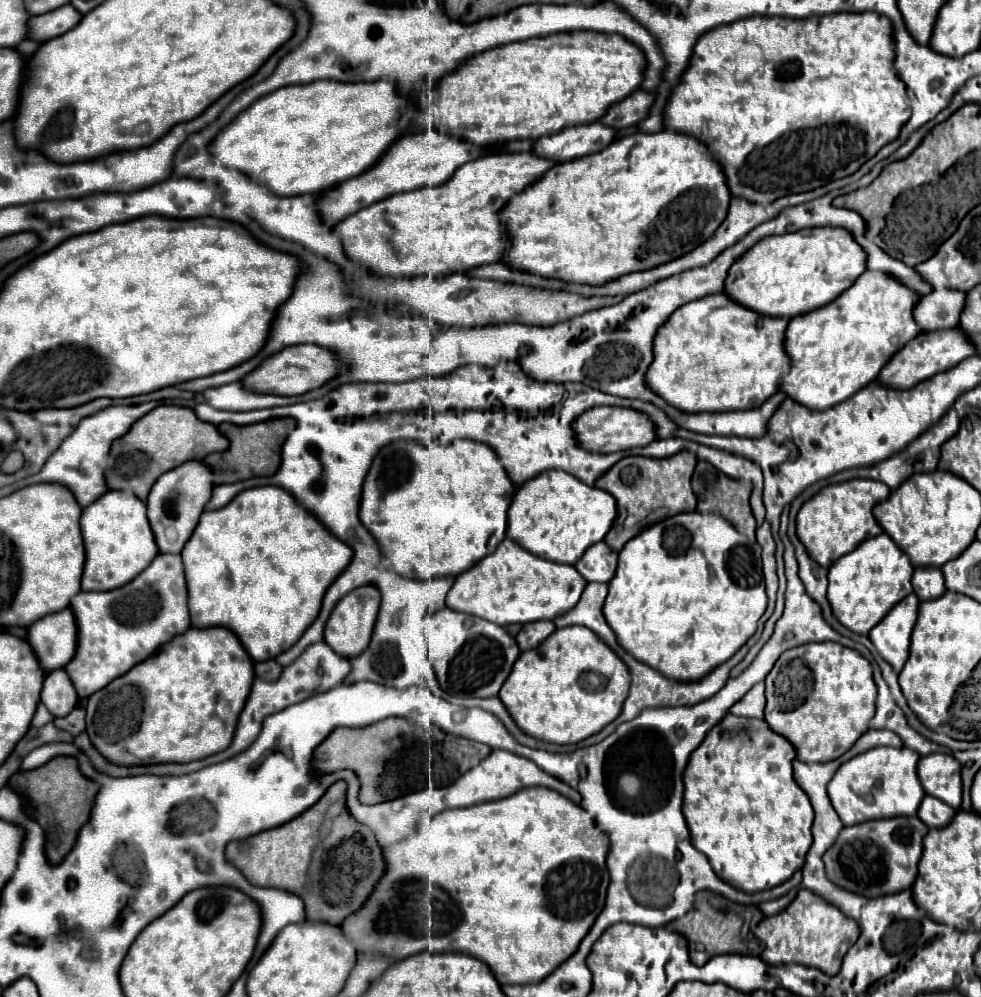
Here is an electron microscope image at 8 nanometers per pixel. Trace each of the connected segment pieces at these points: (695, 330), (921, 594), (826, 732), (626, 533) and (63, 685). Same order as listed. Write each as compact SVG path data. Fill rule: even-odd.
M711 294L681 306L657 330L653 338L653 362L645 374L645 386L661 396L667 404L687 414L699 412L731 412L761 406L779 388L779 376L787 374L789 360L783 352L783 332L789 318L769 318L751 312L725 294Z
M917 568L911 578L911 584L913 584L913 592L917 594L921 602L935 600L945 594L945 582L943 582L941 570L919 570Z
M831 642L805 644L783 652L775 662L773 670L767 674L765 722L771 726L775 734L787 738L793 744L797 760L807 764L831 762L841 754L845 754L857 742L857 738L867 732L869 720L875 714L875 696L877 688L873 682L871 666L859 652Z
M679 452L671 458L643 458L629 456L619 460L611 470L607 470L597 482L595 488L609 492L617 500L617 518L607 532L605 542L619 552L627 540L637 536L649 524L665 520L681 512L695 510L695 494L691 490L691 474L695 470L697 458L691 452Z
M61 668L55 670L55 674L47 674L41 690L41 702L55 718L63 718L75 708L77 694Z

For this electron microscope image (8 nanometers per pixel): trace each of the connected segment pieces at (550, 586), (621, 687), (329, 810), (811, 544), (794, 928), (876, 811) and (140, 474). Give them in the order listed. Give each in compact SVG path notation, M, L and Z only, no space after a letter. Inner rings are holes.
M505 538L493 554L455 578L447 594L447 608L489 620L499 626L553 620L579 602L585 584L587 582L573 566L547 562Z
M569 626L555 630L551 638L519 656L519 662L515 662L513 672L499 692L499 698L503 700L507 712L515 718L515 724L527 736L551 744L575 744L601 732L619 716L621 706L629 694L629 682L631 678L627 666L613 654L609 646L605 646L589 628Z
M339 780L315 806L299 814L299 818L247 840L229 842L225 848L227 862L253 886L277 888L299 896L305 904L307 920L339 924L363 904L363 898L367 898L371 886L375 886L385 870L375 836L347 812L346 791L347 783Z
M849 480L843 484L831 484L817 496L807 500L797 514L797 536L807 548L807 554L823 568L829 568L837 558L853 552L861 542L881 534L881 526L875 522L871 510L875 504L889 496L889 488L875 480Z
M799 890L797 898L779 914L763 918L751 932L759 940L759 958L771 966L777 964L801 964L819 968L827 976L835 976L841 968L841 960L859 936L855 920L841 914L835 906L821 900L809 890Z
M873 748L873 750L867 750L855 758L851 758L849 762L845 762L837 774L831 778L829 786L827 786L827 794L829 794L829 800L835 808L835 812L839 814L841 822L845 826L855 826L855 824L861 824L861 822L867 822L867 820L877 820L877 818L895 818L895 816L915 816L917 814L917 808L919 808L919 802L923 800L925 792L921 788L921 782L917 778L917 772L915 772L915 766L917 766L917 760L919 760L919 754L915 754L913 750L907 750L907 748Z
M157 406L149 414L139 418L125 436L117 438L111 444L105 482L109 490L129 490L139 500L145 502L151 486L161 474L189 460L203 460L211 452L223 452L227 450L227 446L229 446L227 438L221 436L215 426L207 422L197 422L191 408Z

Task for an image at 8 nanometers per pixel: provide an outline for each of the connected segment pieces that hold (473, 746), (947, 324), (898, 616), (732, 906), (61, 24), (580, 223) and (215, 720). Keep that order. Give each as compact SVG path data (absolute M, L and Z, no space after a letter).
M387 718L383 722L371 724L367 728L335 728L327 740L323 740L323 744L319 744L313 752L313 770L315 774L331 774L331 772L339 772L339 770L353 770L359 778L359 802L363 804L379 804L379 802L387 802L387 800L395 800L397 796L407 796L409 794L409 786L411 792L419 792L425 786L429 786L433 782L435 776L447 772L455 772L457 778L463 776L467 770L471 770L471 766L479 764L479 760L483 760L487 754L491 752L489 746L479 744L479 742L469 742L451 734L445 734L437 728L431 728L431 732L415 728L413 724L409 724L405 718Z
M933 290L923 296L913 308L913 320L925 330L947 330L959 324L959 310L963 308L963 292L957 290Z
M909 594L899 602L899 606L893 606L891 612L871 630L869 640L877 648L877 652L883 656L885 662L891 664L893 672L901 672L907 656L909 656L909 640L911 630L917 620L917 608L919 600L915 594Z
M699 892L693 908L667 924L669 930L681 934L689 944L689 958L695 966L703 966L709 958L721 954L747 954L747 944L741 938L743 918L739 914L739 904L729 902L727 898L713 892Z
M65 4L57 10L51 10L41 16L31 16L27 20L27 40L45 42L47 38L55 38L59 34L65 34L75 26L75 22L81 18L81 14L71 6Z
M667 130L657 132L657 134L639 134L637 132L637 134L631 134L621 140L611 142L607 146L607 150L601 150L597 154L589 154L583 158L575 158L571 162L555 164L541 178L537 178L533 184L529 184L523 192L515 194L515 198L511 198L507 202L507 206L501 210L501 222L503 222L503 230L507 236L507 244L509 244L501 262L517 272L529 272L529 274L537 274L543 278L557 278L563 282L601 286L601 284L617 280L625 274L651 270L655 266L671 262L671 260L691 252L699 244L703 244L707 238L711 238L715 228L719 228L719 224L723 222L723 218L727 214L729 198L731 198L731 194L727 190L727 184L723 182L723 172L719 170L719 162L715 162L715 158L711 158L711 154L707 154L707 150L703 150L703 146L699 146L699 142L695 142L695 138L687 138L685 134L667 134Z
M189 627L185 634L181 634L179 638L173 638L171 642L167 642L167 646L161 646L151 658L147 658L145 662L133 666L127 674L115 678L103 690L99 690L93 696L89 696L89 700L87 700L87 718L85 718L87 728L85 730L87 730L89 740L93 742L93 746L101 752L101 756L105 760L109 760L111 764L117 764L117 766L187 764L187 762L193 762L193 760L203 760L203 758L211 756L211 754L215 754L215 752L225 750L231 744L239 712L243 710L243 704L245 704L245 700L249 696L249 690L251 690L251 682L253 682L253 662L249 660L247 652L245 652L245 660L243 660L243 646L239 646L235 634L229 634L227 630L223 630L221 627L210 627L201 630Z

